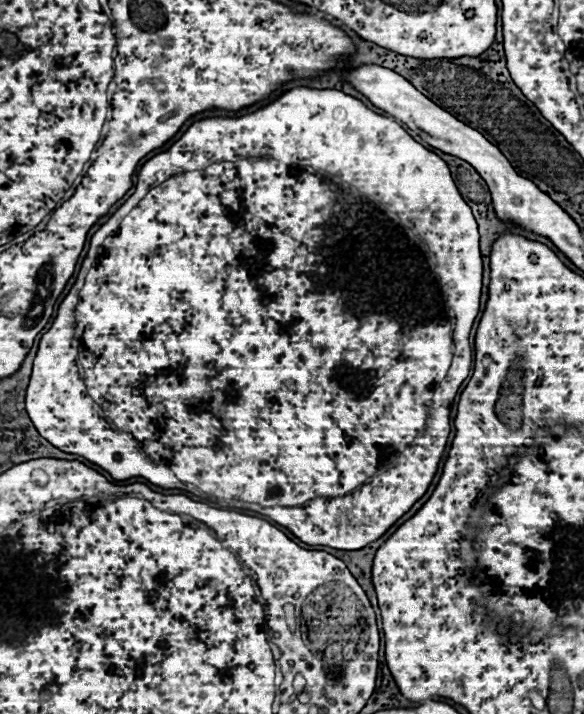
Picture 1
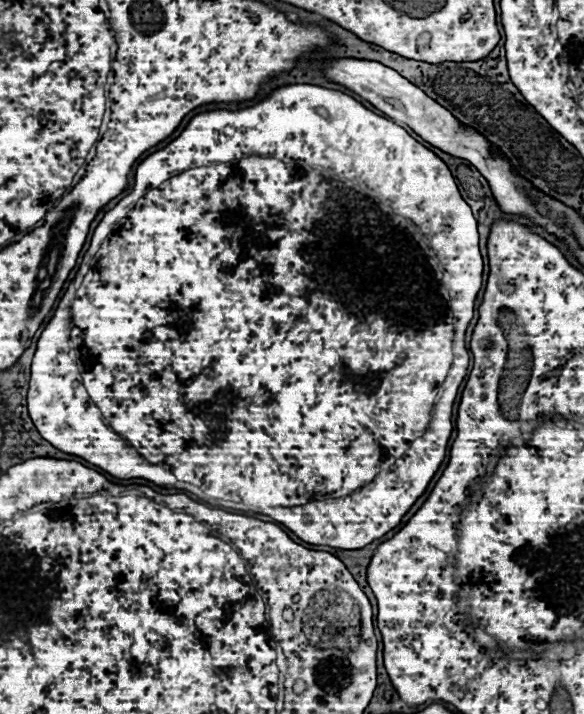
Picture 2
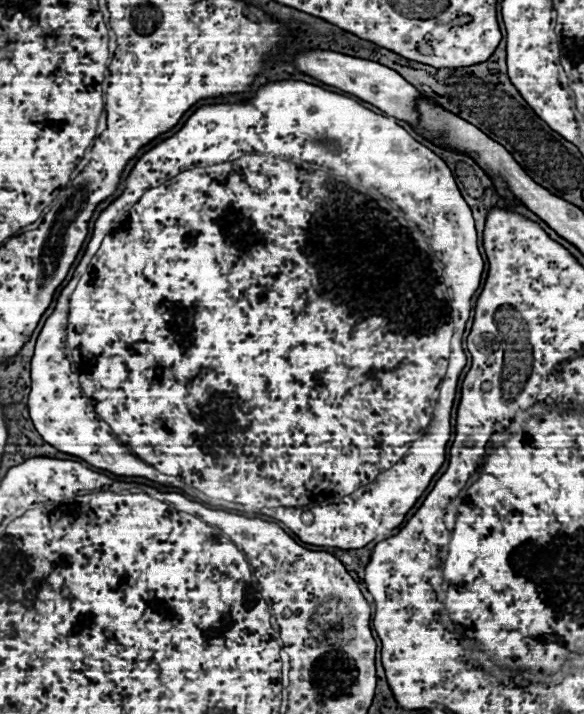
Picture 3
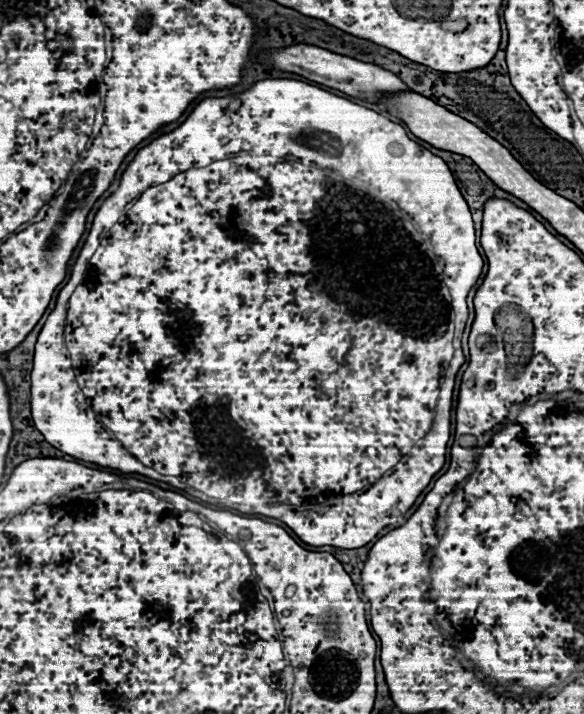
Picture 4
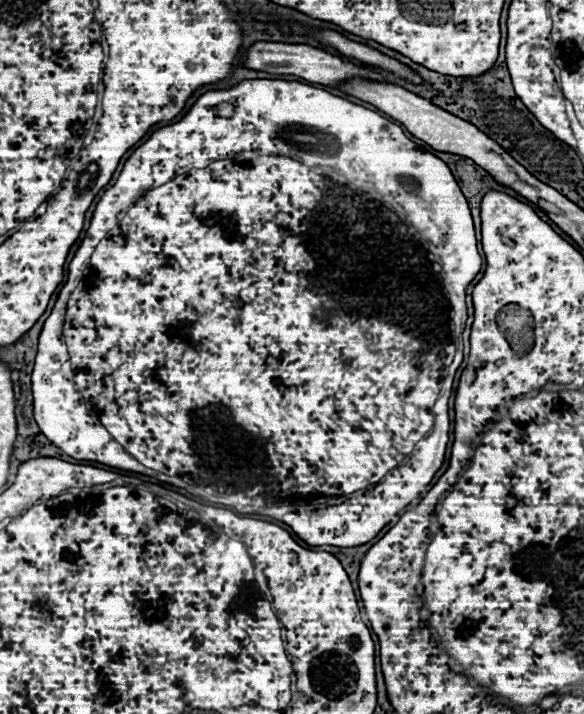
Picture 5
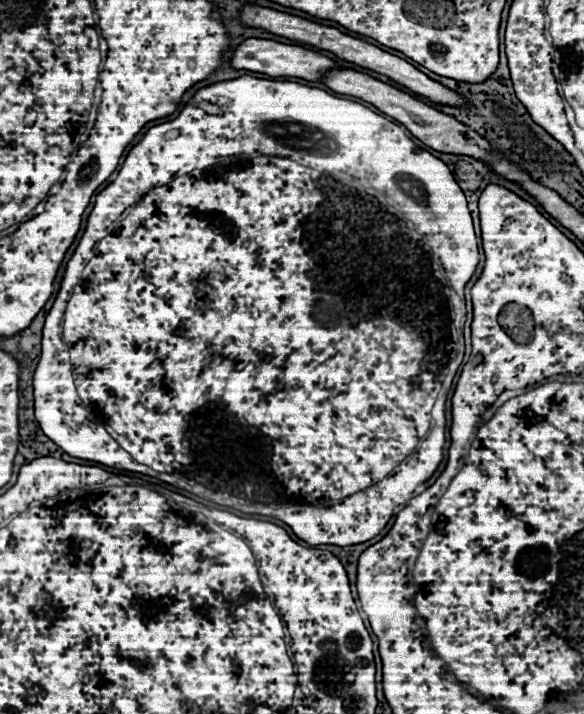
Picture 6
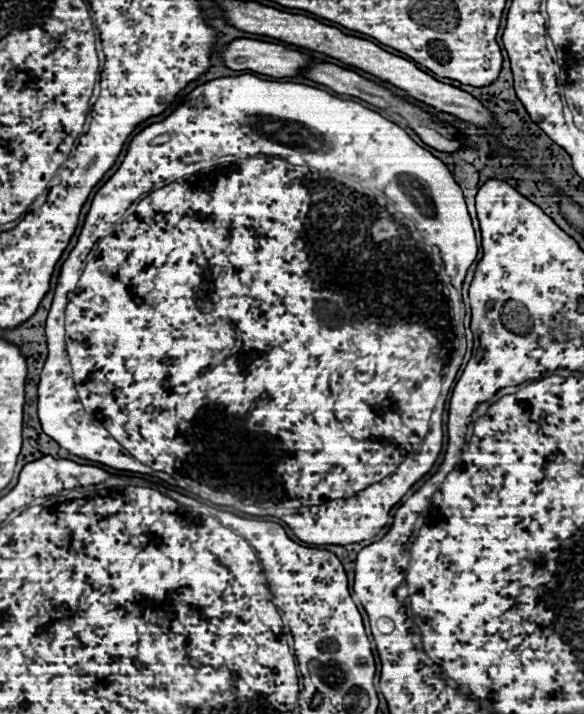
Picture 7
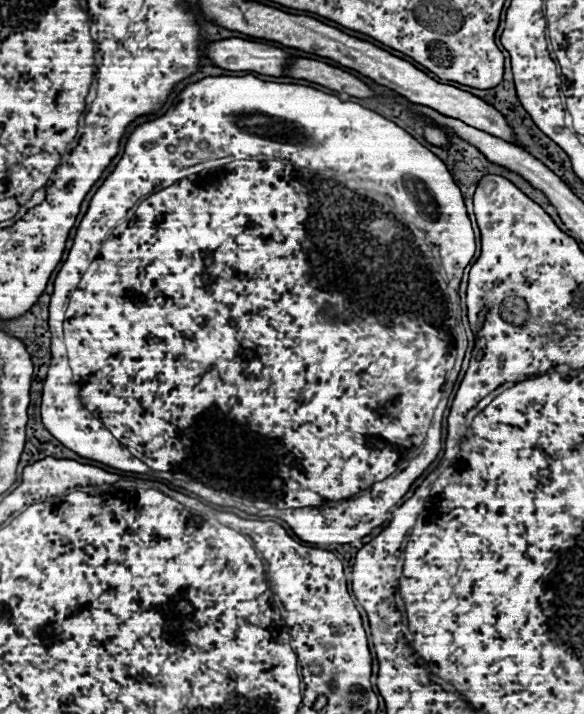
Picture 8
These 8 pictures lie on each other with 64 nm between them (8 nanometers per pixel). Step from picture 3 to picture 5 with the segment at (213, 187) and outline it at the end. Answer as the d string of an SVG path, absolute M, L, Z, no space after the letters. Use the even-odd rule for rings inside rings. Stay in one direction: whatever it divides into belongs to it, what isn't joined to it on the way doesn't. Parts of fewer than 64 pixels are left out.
M244 80L244 82L240 82L240 84L236 84L236 86L234 86L234 88L228 88L228 90L212 90L212 92L206 92L206 94L202 94L202 96L200 96L200 98L198 98L198 100L196 100L196 104L194 104L194 106L192 106L192 108L190 108L190 112L188 112L188 114L186 114L186 116L184 116L184 118L182 118L182 120L180 120L180 122L176 122L176 124L174 124L174 126L166 126L166 128L160 128L160 130L156 130L156 132L154 132L154 134L152 134L152 136L150 136L150 140L148 140L148 142L146 142L146 144L142 144L142 146L140 146L140 148L136 148L136 152L134 152L134 154L132 154L132 156L130 156L130 158L128 158L128 160L126 160L126 164L124 164L124 168L122 168L122 172L120 172L120 176L118 176L118 180L116 180L116 186L112 186L112 188L110 188L110 190L106 190L106 192L104 192L104 196L102 196L102 198L100 198L100 202L98 202L98 206L96 206L96 210L94 210L94 216L92 216L92 222L90 222L90 228L88 228L88 232L86 232L86 238L84 238L84 240L82 240L82 244L80 244L80 248L78 248L78 252L76 252L76 256L74 256L74 258L72 258L72 262L70 262L70 266L68 266L68 280L66 280L66 284L64 284L64 288L62 288L62 290L60 290L60 294L58 294L58 300L56 300L56 304L54 304L54 308L52 308L52 312L50 312L50 316L48 316L48 320L46 320L46 324L44 324L44 328L42 328L42 334L40 334L40 342L38 342L38 354L36 354L36 364L34 364L34 370L32 370L32 375L31 375L31 382L32 382L32 387L31 387L31 390L32 390L32 394L34 394L34 420L36 420L36 422L38 422L38 426L40 426L40 430L42 430L42 434L44 434L44 436L46 436L46 438L48 438L48 440L50 440L50 442L52 442L52 444L54 444L54 446L58 446L58 448L60 448L60 450L62 450L62 452L64 452L64 454L68 454L68 456L72 456L72 458L76 458L76 460L96 460L96 462L100 462L100 464L106 464L106 466L112 466L112 468L120 468L120 470L130 470L130 472L140 472L140 474L146 474L146 476L152 476L152 477L154 477L154 478L158 478L158 480L162 480L162 482L165 482L165 483L168 483L168 484L174 484L174 486L178 486L178 488L184 488L184 490L186 490L186 492L190 492L190 494L194 494L194 496L200 496L200 498L204 498L204 500L208 500L208 502L214 502L214 496L234 496L234 494L238 494L238 496L240 496L240 494L242 494L242 502L244 502L244 504L250 504L250 506L244 506L244 508L242 508L242 510L238 510L238 512L242 512L242 514L252 514L252 512L254 512L254 514L264 514L264 516L272 516L272 518L276 518L276 520L282 520L282 522L286 522L286 524L288 524L288 526L290 526L290 528L292 528L292 530L294 530L294 534L296 534L296 536L298 536L298 538L302 538L302 540L304 540L304 542L306 542L306 544L310 544L310 546L324 546L324 544L326 544L326 546L338 546L338 548L354 548L354 546L362 546L362 544L366 544L366 542L370 542L370 540L372 540L372 538L374 538L374 536L376 536L376 534L378 534L378 532L380 532L380 530L382 530L382 528L384 528L384 526L386 526L386 524L390 524L390 522L392 522L392 520L394 520L394 518L396 518L396 516L400 516L400 514L402 514L402 512L404 512L404 508L406 508L406 506L408 506L408 504L410 504L410 502L412 502L412 500L416 500L416 498L418 498L418 496L420 496L420 492L422 492L422 490L424 490L424 488L426 488L426 486L428 486L428 484L430 484L430 480L432 480L432 478L434 478L434 474L436 474L436 472L438 472L438 470L440 470L440 466L442 466L442 462L444 462L444 454L446 454L446 444L448 444L448 430L450 430L450 418L448 418L448 398L450 398L450 395L451 395L451 392L452 392L452 380L454 380L454 374L456 374L456 370L458 370L458 368L459 368L459 367L460 367L460 365L461 365L461 364L462 364L462 361L463 361L463 358L464 358L464 354L463 354L463 349L462 349L462 347L463 347L463 342L462 342L462 330L464 330L464 324L466 324L466 318L468 318L468 316L456 316L456 300L452 300L452 292L450 292L450 288L446 288L446 286L444 286L444 282L468 282L468 284L470 284L470 282L472 282L472 280L474 280L474 278L476 278L476 274L478 274L478 272L480 272L480 268L482 268L482 258L480 258L480 254L478 254L478 248L476 248L476 236L474 236L474 226L472 226L472 216L470 216L470 208L468 208L468 202L466 202L466 198L464 198L464 194L462 194L462 192L460 192L460 186L458 186L458 182L456 182L456 178L454 178L454 176L452 176L452 172L450 172L450 168L448 168L448 166L446 166L446 162L442 162L442 160L440 160L440 158L436 158L436 156L434 156L434 154L430 154L430 152L422 152L422 150L418 150L418 148L416 148L416 144L414 144L414 142L410 142L410 140L408 140L408 138L406 138L406 134L404 134L404 130L402 130L402 128L400 128L400 126L396 126L396 124L392 124L392 122L390 122L390 120L386 120L386 118L382 118L382 116L380 116L380 114L376 114L376 112L372 112L372 110L368 110L368 108L364 108L364 106L358 106L358 104L352 104L352 102L348 102L348 100L344 100L344 98L338 98L338 96L334 96L334 94L330 94L330 92L326 92L326 90L320 90L320 88L314 88L314 86L308 86L308 84L302 84L302 82L288 82L288 80ZM250 150L256 150L256 152L260 152L260 154L264 154L264 156L256 156L256 158L252 158L252 160L224 160L224 158L226 158L226 156L230 156L230 154L238 154L238 152L250 152ZM124 210L128 210L128 212L126 212L126 216L124 216L124 218L122 218L122 222L120 222L120 224L118 224L118 216L120 216L120 212L124 212ZM408 218L410 218L410 220L414 220L414 226L416 226L416 228L418 228L418 230L420 230L420 234L422 234L422 236L428 236L428 240L430 240L430 242L432 242L432 244L434 244L434 246L436 246L436 250L440 250L440 258L442 258L442 264L444 264L444 272L440 272L440 260L438 260L438 258L436 258L436 254L432 254L432 244L428 244L428 240L422 240L422 236L420 236L420 234L418 234L418 232L416 232L416 228L414 228L414 226L412 226L412 224L410 224L410 220L408 220ZM208 406L210 406L210 408L212 408L212 410L214 410L214 408L216 408L216 424L198 424L198 422L200 422L200 420L202 420L202 414L200 414L200 410L206 410L206 408L208 408ZM304 504L314 504L314 510L296 510L296 506L304 506Z

